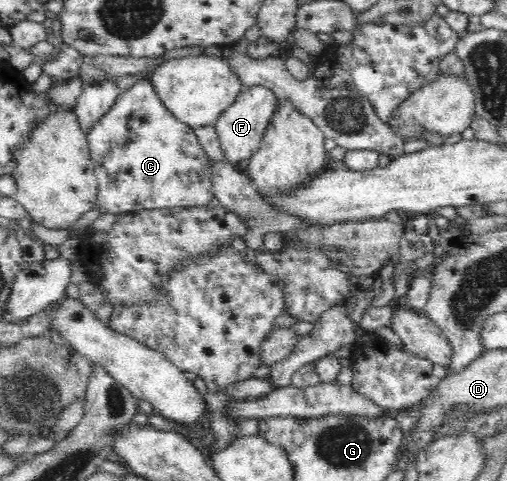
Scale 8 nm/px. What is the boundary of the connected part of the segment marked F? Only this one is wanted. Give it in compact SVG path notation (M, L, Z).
M251 86L246 89L242 89L237 95L237 98L231 103L231 106L227 107L226 111L223 111L219 118L216 118L214 129L219 137L219 145L221 146L221 153L223 153L224 161L239 169L243 167L244 171L248 168L249 160L259 151L265 129L268 122L271 120L271 115L276 109L276 96L270 92L270 89L265 86Z

